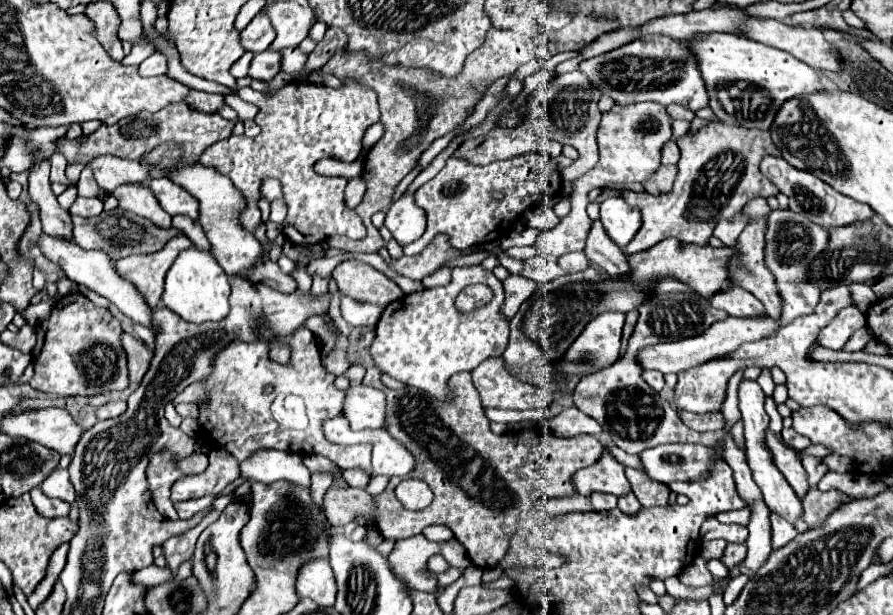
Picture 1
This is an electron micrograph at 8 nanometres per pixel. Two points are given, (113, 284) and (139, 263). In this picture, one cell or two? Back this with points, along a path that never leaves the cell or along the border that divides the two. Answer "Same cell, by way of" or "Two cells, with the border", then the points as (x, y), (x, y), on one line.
Two cells, with the border (115, 261), (115, 267), (119, 275), (122, 275), (127, 281), (134, 284), (140, 292), (143, 292), (147, 303), (155, 309)

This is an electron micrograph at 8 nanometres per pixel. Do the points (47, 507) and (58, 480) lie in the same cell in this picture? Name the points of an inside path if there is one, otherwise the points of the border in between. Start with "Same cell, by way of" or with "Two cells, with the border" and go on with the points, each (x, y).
Two cells, with the border (40, 487), (42, 489), (42, 492), (46, 496), (48, 496), (48, 498), (64, 500), (64, 502), (68, 502), (71, 505)

